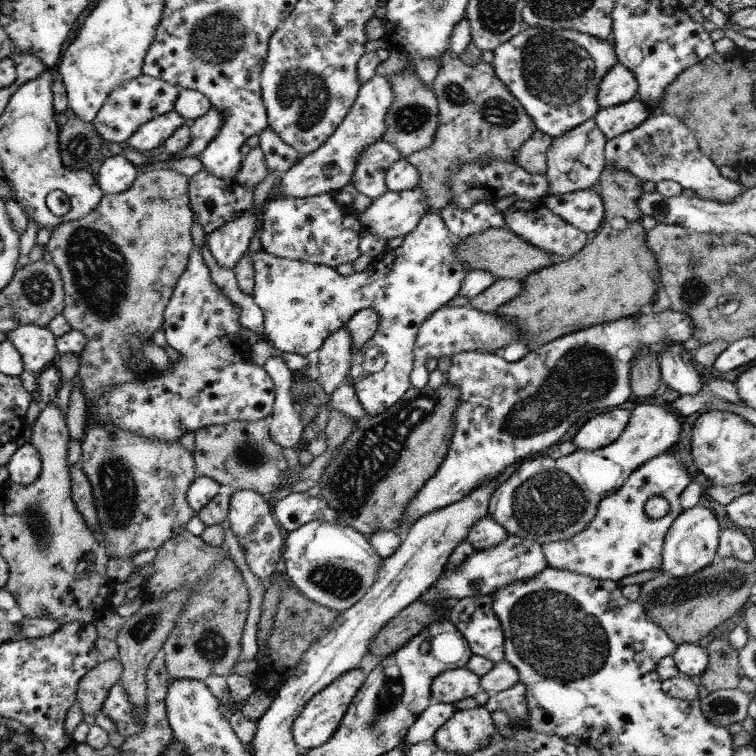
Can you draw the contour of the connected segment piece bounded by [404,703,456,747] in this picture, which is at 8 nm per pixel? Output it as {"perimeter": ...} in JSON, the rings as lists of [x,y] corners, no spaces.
{"perimeter":[[[438,703],[428,706],[412,724],[405,736],[408,747],[433,740],[437,731],[455,714],[454,704]]]}

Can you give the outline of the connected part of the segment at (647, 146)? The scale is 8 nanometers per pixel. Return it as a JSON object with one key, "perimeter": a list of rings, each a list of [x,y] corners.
{"perimeter":[[[665,113],[658,116],[650,114],[636,129],[608,140],[605,145],[605,165],[626,170],[642,184],[647,181],[678,182],[683,190],[689,189],[702,199],[732,201],[744,190],[739,181],[731,182],[721,176],[716,164],[702,153],[695,133],[680,118]]]}

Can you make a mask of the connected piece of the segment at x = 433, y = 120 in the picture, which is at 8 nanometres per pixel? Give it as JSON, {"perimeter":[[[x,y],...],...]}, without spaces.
{"perimeter":[[[399,72],[391,76],[391,86],[395,93],[395,100],[387,113],[386,131],[383,141],[392,144],[403,159],[416,152],[428,149],[432,145],[439,124],[439,107],[433,90],[427,88],[416,74],[406,75]]]}

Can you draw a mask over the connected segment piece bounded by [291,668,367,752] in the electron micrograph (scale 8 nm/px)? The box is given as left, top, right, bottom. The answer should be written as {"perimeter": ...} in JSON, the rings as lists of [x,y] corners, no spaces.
{"perimeter":[[[359,668],[350,670],[347,674],[340,676],[337,680],[332,682],[332,685],[325,687],[319,694],[316,694],[305,706],[304,710],[295,719],[292,724],[292,737],[298,750],[307,752],[314,748],[324,745],[332,739],[336,733],[348,706],[356,697],[358,690],[366,681],[366,676],[359,670]]]}

